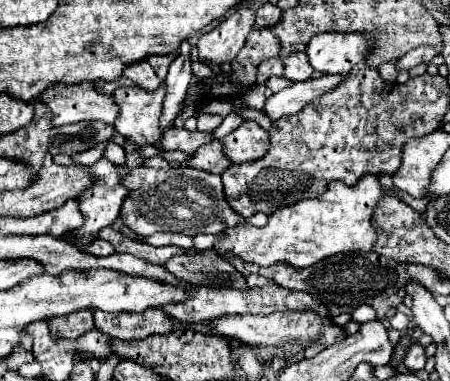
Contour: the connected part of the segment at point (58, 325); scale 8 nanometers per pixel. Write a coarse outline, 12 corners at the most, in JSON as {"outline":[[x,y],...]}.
{"outline":[[93,310],[49,320],[51,332],[79,338],[95,330]]}

